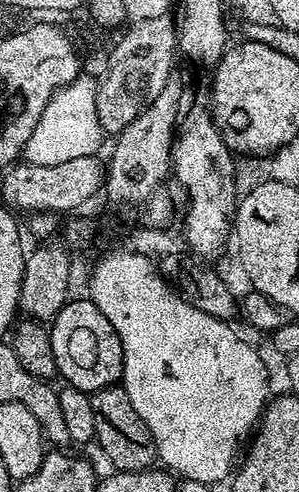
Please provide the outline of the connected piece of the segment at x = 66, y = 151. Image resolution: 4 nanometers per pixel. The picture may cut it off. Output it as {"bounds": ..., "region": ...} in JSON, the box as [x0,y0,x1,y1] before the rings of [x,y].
{"bounds":[23,77,103,165],"region":[[[78,77],[66,87],[58,87],[57,92],[47,101],[47,109],[43,109],[43,117],[39,117],[39,125],[35,125],[35,133],[27,141],[23,152],[24,162],[35,165],[59,165],[63,161],[71,161],[75,157],[93,155],[96,147],[103,140],[103,132],[99,125],[99,117],[95,113],[94,95],[97,84],[91,78]]]}

